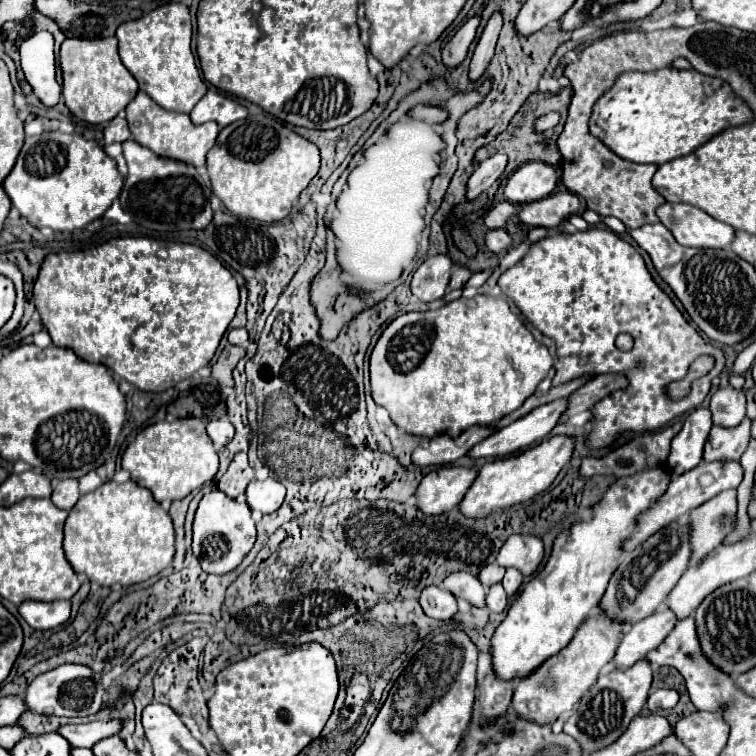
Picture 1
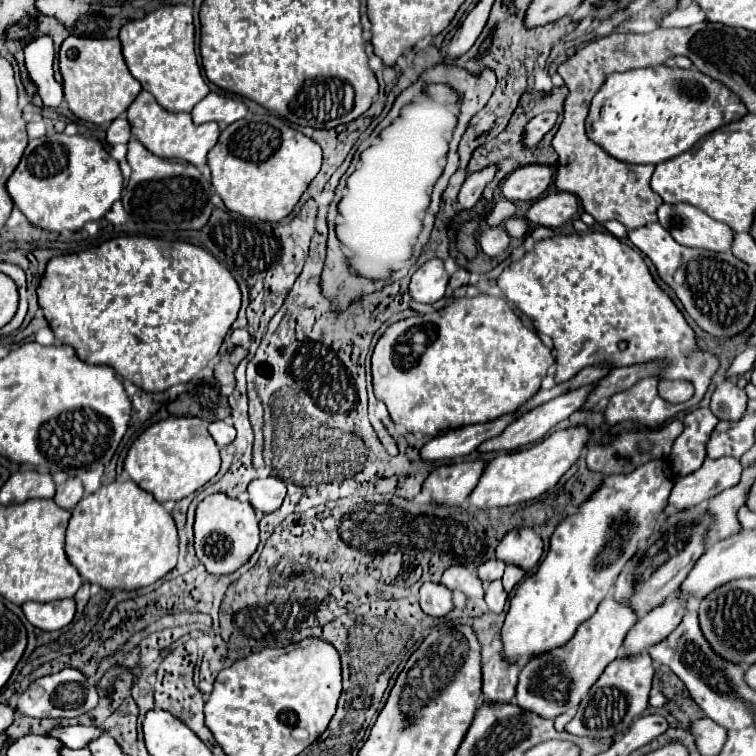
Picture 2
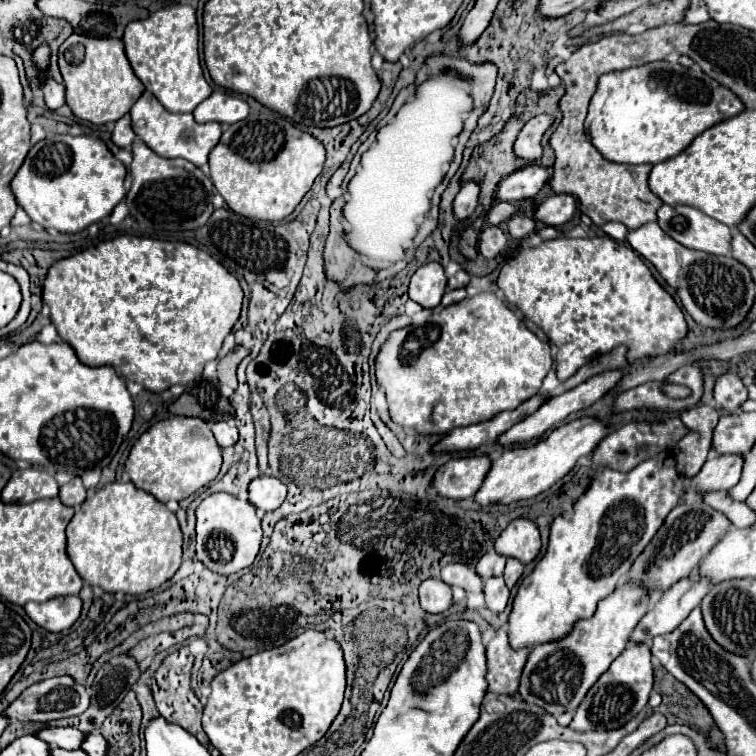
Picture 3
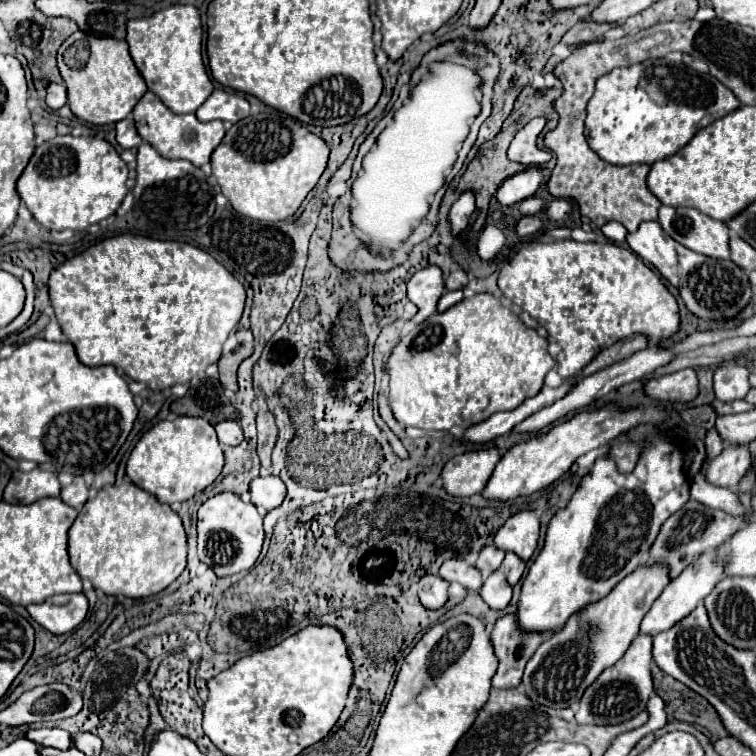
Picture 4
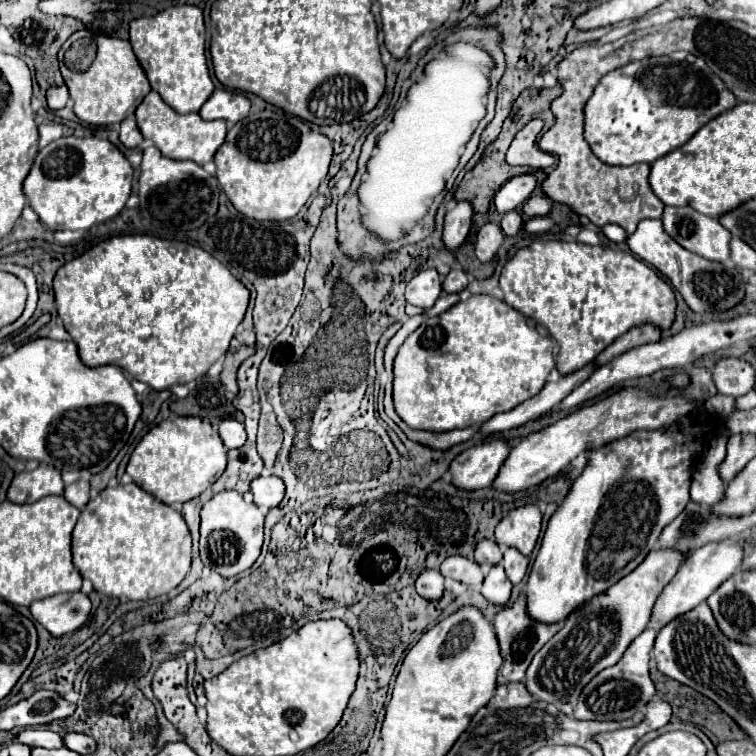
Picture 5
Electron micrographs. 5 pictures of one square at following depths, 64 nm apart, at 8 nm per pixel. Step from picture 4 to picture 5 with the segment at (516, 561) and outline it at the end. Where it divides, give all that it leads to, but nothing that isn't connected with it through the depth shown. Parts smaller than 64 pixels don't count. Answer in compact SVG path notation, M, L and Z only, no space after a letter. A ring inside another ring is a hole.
M506 548L504 550L504 558L502 558L502 566L506 570L506 576L510 578L512 584L518 584L526 572L528 572L528 558L522 552L516 552L514 548Z

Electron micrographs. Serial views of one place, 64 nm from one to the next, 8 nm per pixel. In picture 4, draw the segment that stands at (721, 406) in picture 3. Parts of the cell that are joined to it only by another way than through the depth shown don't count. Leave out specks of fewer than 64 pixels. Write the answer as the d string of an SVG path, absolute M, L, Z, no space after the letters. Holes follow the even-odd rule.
M724 362L714 370L714 392L718 400L742 400L750 390L750 370L736 362Z

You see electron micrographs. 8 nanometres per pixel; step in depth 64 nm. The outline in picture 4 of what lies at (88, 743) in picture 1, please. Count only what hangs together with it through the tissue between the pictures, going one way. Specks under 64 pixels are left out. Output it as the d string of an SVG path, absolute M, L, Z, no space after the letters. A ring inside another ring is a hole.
M30 728L24 738L32 740L34 744L40 746L52 746L58 750L68 750L72 746L72 738L66 730L60 728Z

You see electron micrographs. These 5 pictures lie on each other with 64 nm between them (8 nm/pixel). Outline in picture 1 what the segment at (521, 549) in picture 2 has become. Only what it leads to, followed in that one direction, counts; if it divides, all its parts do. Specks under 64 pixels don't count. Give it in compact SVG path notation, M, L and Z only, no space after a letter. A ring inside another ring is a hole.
M512 534L498 552L496 562L504 568L520 568L524 576L530 576L544 558L544 546L538 536Z

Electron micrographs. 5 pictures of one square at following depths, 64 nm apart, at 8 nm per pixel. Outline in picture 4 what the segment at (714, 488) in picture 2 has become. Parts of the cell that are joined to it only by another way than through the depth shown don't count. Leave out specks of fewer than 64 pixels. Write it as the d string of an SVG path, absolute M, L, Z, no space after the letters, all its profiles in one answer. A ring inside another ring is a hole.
M732 444L732 448L724 448L724 452L714 458L708 466L706 478L730 490L736 490L736 484L742 480L746 466L752 462L752 452L746 444Z

